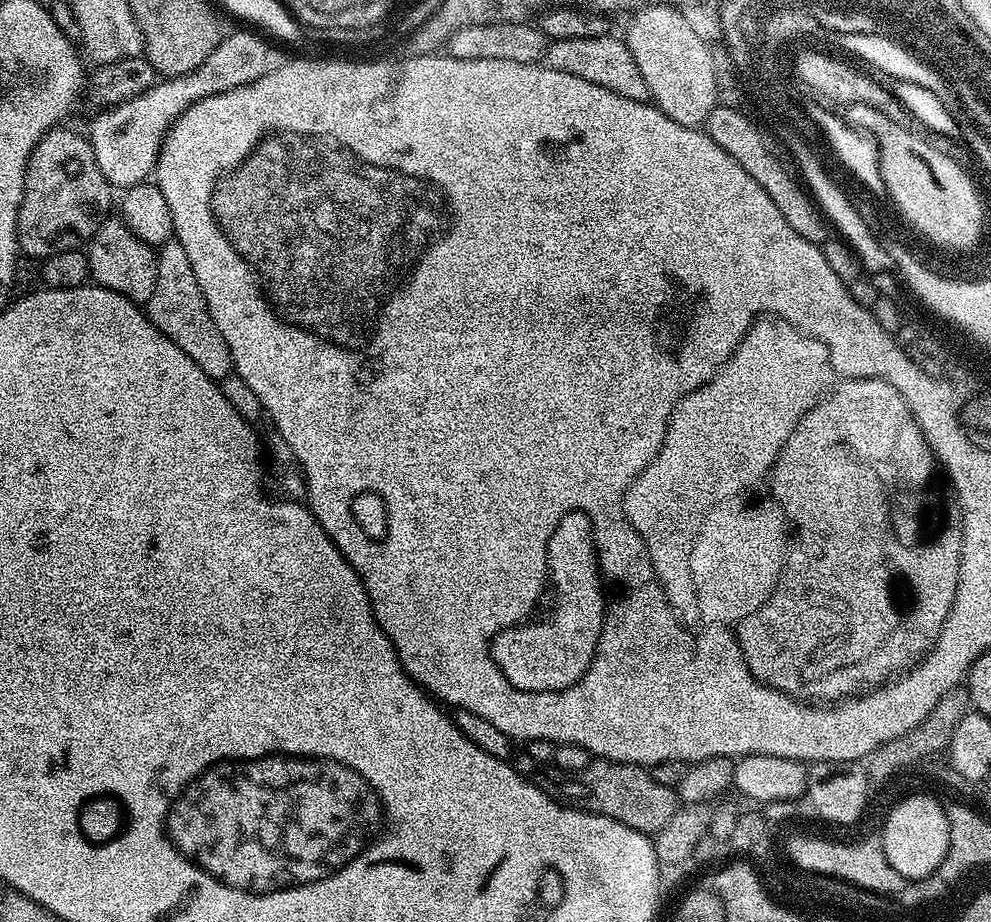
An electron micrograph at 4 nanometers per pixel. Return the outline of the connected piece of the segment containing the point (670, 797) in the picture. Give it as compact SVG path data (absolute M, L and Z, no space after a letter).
M526 754L518 756L514 760L516 771L525 776L531 784L538 786L538 790L542 790L552 800L569 806L575 805L583 811L599 816L614 818L614 822L622 822L622 826L630 826L630 830L638 830L645 834L660 832L678 810L677 789L654 782L647 767L596 758L590 766L586 766L586 770L575 773L564 772L542 762L534 762L534 758Z

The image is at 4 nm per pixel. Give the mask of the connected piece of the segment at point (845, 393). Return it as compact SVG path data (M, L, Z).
M874 378L841 379L839 383L798 422L772 467L770 496L790 525L790 543L786 548L784 568L770 599L761 608L754 610L754 614L742 617L734 625L734 644L742 650L750 674L754 674L760 683L768 684L774 690L801 702L839 702L861 690L883 685L901 670L913 667L936 644L938 634L952 609L956 588L960 585L963 533L957 521L955 524L952 520L944 520L943 514L936 512L936 492L928 488L928 483L932 475L938 472L938 463L918 422L914 422L902 394L898 394L890 382Z

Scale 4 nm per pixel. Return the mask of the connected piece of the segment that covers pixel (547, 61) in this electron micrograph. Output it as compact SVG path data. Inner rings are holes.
M612 34L598 38L562 38L551 41L544 49L544 67L558 70L562 74L574 74L574 78L582 78L582 82L590 82L594 86L602 86L602 90L610 90L622 98L631 100L649 99L646 78L638 68L638 63L631 56L623 39L615 40Z

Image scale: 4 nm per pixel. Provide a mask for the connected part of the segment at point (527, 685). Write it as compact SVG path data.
M571 512L554 526L548 547L550 584L556 587L556 613L549 624L525 622L499 632L490 645L492 661L506 682L527 692L561 692L588 672L604 625L606 585L596 559L592 523L584 512Z

